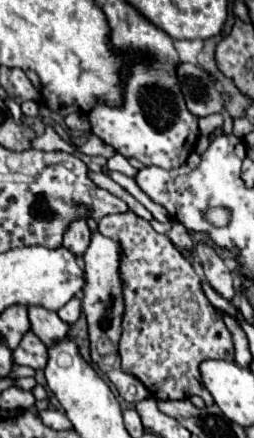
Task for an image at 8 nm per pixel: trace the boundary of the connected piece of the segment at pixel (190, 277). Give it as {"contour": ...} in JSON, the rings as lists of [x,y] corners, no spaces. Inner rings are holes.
{"contour":[[[133,211],[103,217],[99,221],[99,231],[101,235],[119,241],[123,247],[121,277],[125,281],[125,315],[123,315],[123,335],[119,341],[119,355],[123,359],[121,369],[137,377],[159,401],[167,399],[181,401],[199,395],[205,401],[205,405],[211,405],[213,397],[201,381],[199,365],[207,359],[235,361],[235,345],[223,317],[205,297],[201,289],[201,279],[195,273],[193,265],[167,239],[167,235],[157,233],[149,225],[149,221],[137,217]]]}

